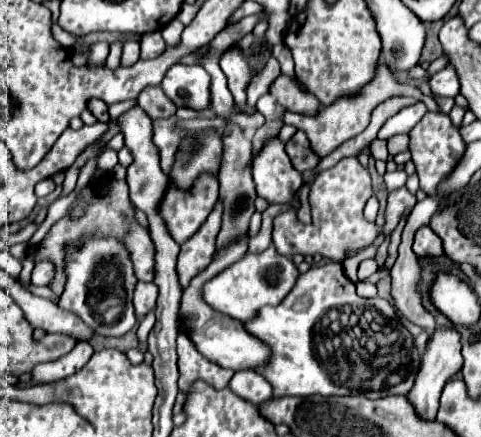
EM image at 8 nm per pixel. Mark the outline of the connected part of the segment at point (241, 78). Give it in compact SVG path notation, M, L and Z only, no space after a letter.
M231 44L227 50L223 50L223 54L219 56L219 66L225 72L227 80L229 80L229 90L235 98L235 104L241 108L243 114L253 116L257 110L247 106L247 86L253 78L249 62L247 62L247 54L239 48L239 44Z

